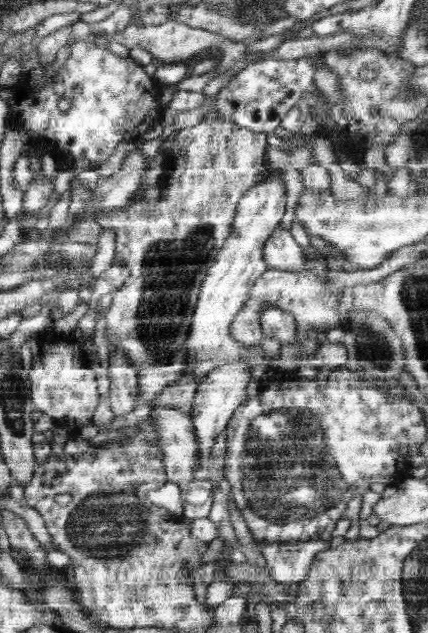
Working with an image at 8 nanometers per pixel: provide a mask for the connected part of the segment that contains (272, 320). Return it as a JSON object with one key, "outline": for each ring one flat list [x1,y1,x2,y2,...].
{"outline":[[276,307,266,309,261,317,261,329,265,338,278,339,280,343,293,344,297,339,297,322,294,315]]}

